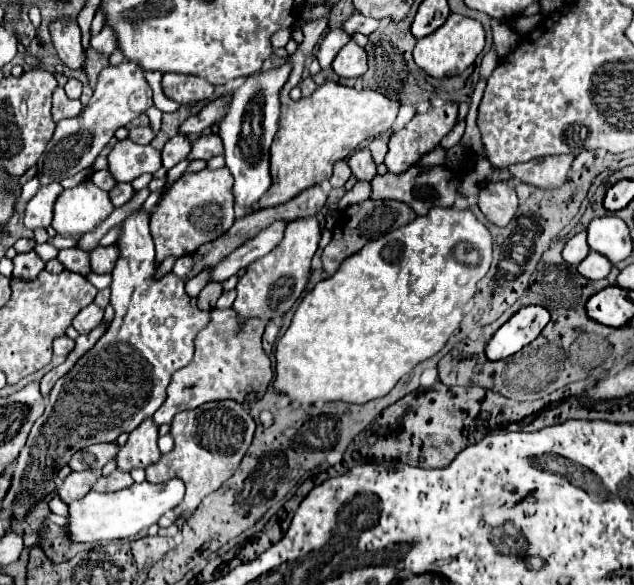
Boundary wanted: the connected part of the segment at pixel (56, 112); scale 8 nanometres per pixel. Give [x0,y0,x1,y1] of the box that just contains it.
[51,87,83,123]

